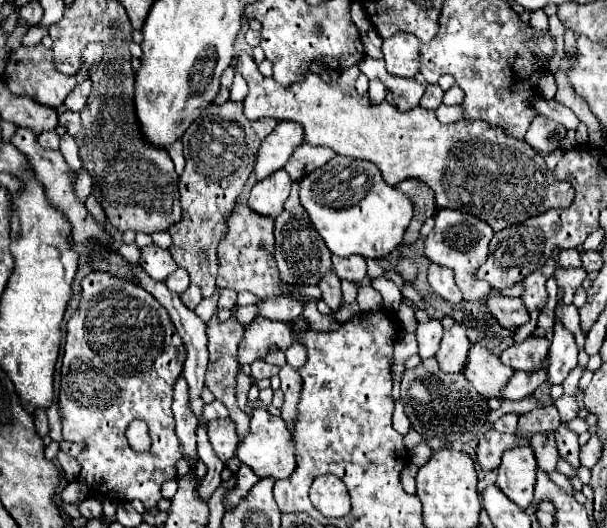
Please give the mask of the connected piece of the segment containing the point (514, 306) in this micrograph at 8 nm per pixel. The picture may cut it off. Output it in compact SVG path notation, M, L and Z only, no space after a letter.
M490 295L484 305L500 321L500 325L506 329L518 329L530 321L530 313L526 311L522 299Z

